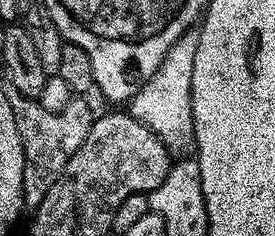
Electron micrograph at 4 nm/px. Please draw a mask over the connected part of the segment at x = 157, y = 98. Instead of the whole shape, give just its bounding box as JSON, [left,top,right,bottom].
[127,31,198,157]

